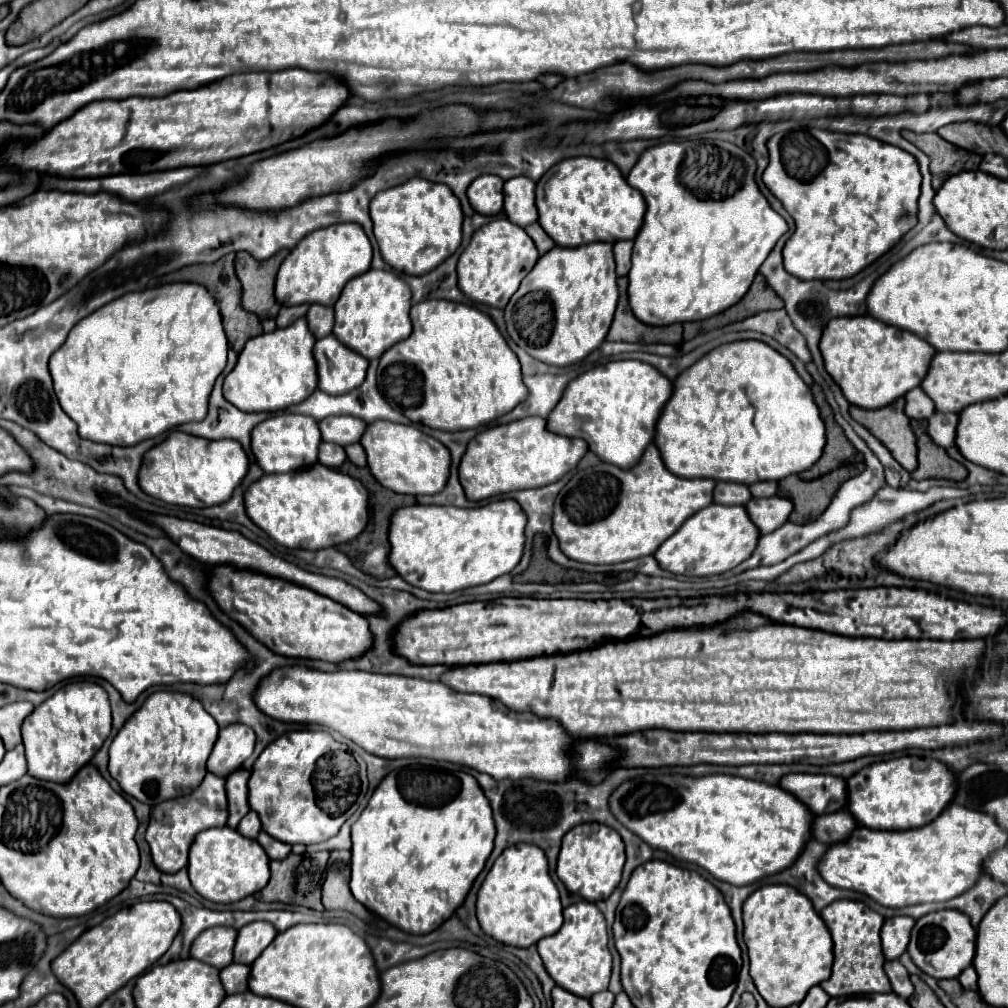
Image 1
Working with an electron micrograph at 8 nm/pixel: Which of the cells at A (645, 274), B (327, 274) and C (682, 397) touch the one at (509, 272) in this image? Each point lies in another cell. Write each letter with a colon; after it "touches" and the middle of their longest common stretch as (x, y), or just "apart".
A: apart
B: apart
C: apart

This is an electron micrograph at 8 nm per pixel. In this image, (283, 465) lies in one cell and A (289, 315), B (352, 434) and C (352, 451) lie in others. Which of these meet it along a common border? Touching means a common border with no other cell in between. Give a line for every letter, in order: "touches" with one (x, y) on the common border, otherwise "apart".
A: apart
B: touches (320, 431)
C: apart

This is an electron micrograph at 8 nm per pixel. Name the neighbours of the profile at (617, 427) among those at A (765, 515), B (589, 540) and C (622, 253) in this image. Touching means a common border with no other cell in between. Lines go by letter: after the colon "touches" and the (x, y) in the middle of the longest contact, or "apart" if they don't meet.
A: apart
B: touches (630, 466)
C: apart

